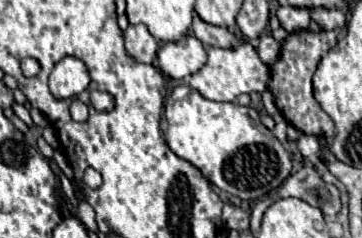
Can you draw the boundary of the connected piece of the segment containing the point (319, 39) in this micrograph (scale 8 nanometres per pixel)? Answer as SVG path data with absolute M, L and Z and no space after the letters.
M297 31L291 33L283 45L281 45L281 55L277 63L271 67L271 83L269 91L275 97L277 107L281 109L283 117L297 127L303 133L309 135L319 135L319 137L333 137L335 135L335 125L331 123L331 117L319 107L319 103L313 97L313 87L311 87L311 77L315 73L315 67L319 65L319 59L323 53L327 53L331 47L337 43L337 33L335 31Z

